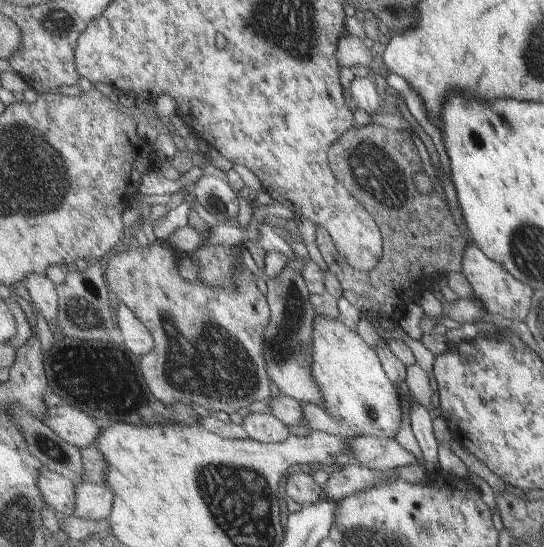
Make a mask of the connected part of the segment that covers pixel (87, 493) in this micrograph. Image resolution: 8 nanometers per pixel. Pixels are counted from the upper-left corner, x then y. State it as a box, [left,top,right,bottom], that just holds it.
[72,482,115,522]

